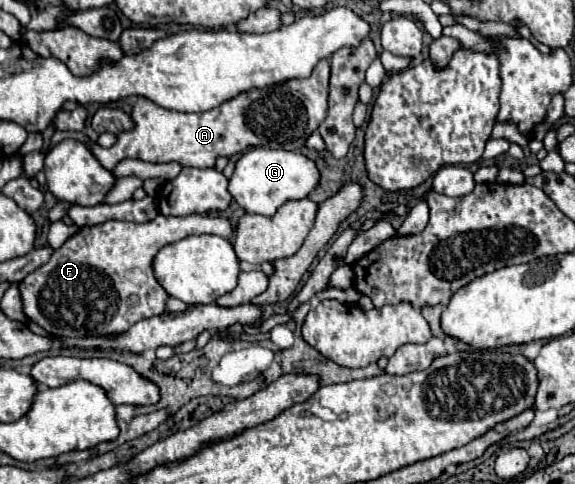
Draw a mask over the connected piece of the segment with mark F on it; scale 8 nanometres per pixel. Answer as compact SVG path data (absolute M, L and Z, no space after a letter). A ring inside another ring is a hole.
M192 213L186 217L156 215L152 221L146 221L146 223L130 223L130 221L110 219L110 221L100 223L100 225L80 227L58 251L54 251L54 255L48 259L48 263L38 267L38 271L30 273L20 283L24 313L28 319L32 319L34 323L38 323L40 327L44 327L48 333L52 333L56 337L120 335L120 333L128 331L136 321L166 313L166 299L170 295L166 295L164 287L154 279L152 263L154 263L156 253L164 245L176 243L176 241L190 237L190 235L202 235L202 233L220 235L220 237L232 241L234 239L234 225L230 223L230 219L224 219L218 215ZM132 269L140 269L140 273L142 273L140 281L130 279L128 273Z

